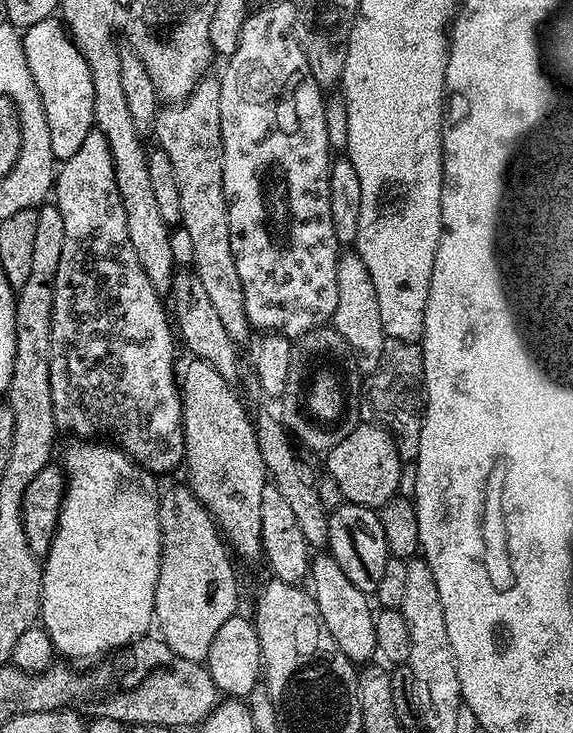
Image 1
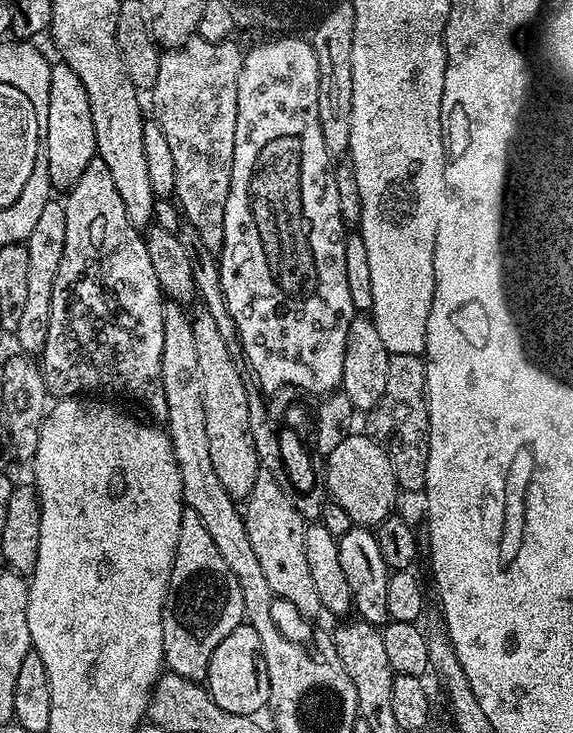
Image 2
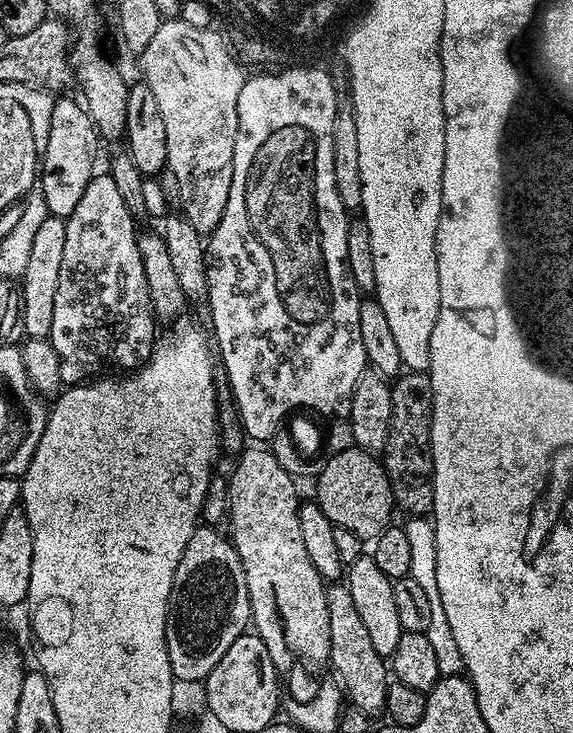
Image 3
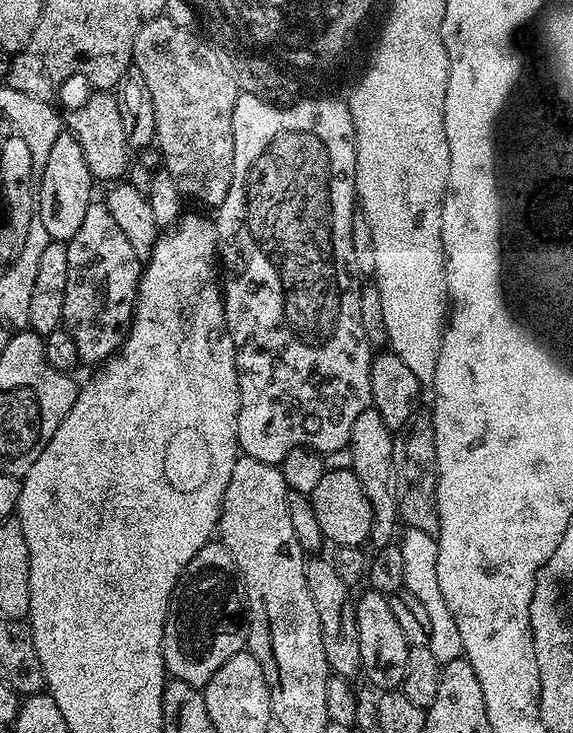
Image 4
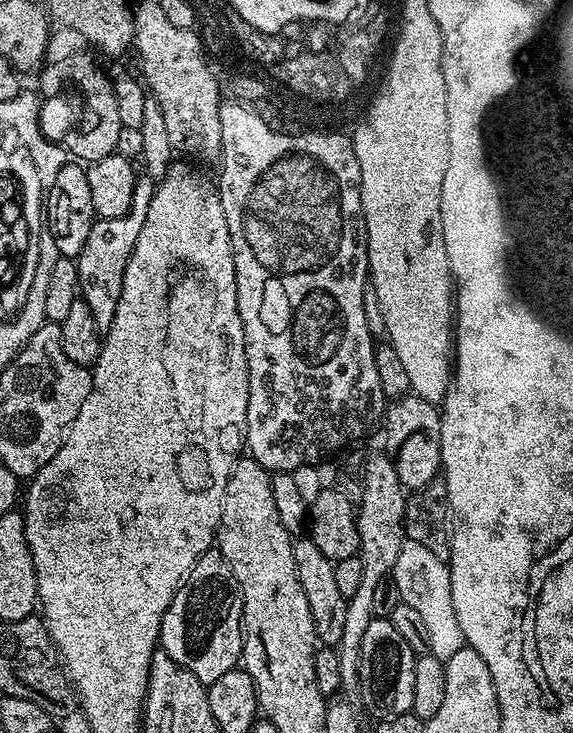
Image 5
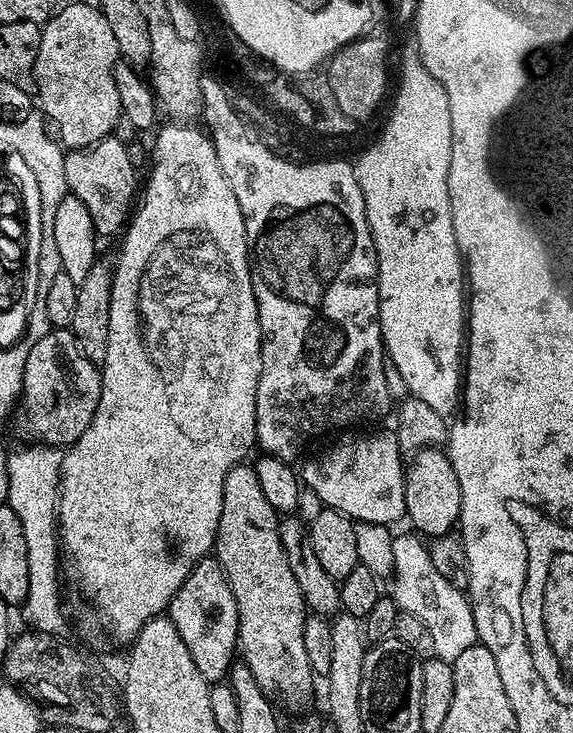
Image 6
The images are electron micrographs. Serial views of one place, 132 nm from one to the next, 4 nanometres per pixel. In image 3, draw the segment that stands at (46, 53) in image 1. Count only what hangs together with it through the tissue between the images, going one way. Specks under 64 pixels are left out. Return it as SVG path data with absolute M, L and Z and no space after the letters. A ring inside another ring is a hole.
M57 99L46 122L48 141L42 144L42 159L38 164L38 191L46 198L48 215L66 218L74 214L74 206L82 199L96 168L96 151L102 145L88 109L79 99Z

